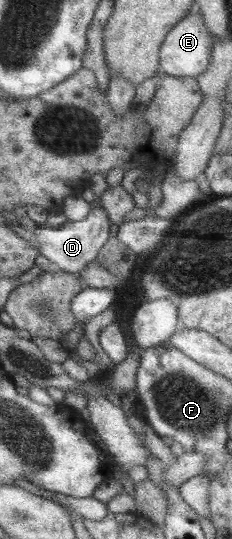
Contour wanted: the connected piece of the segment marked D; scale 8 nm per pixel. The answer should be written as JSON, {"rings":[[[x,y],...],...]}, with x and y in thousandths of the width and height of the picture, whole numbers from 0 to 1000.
{"rings":[[[422,380],[353,410],[284,410],[259,421],[155,421],[142,436],[172,451],[168,468],[207,484],[220,484],[250,501],[336,510],[418,475],[422,464],[466,443],[474,410],[457,404],[448,390]]]}

